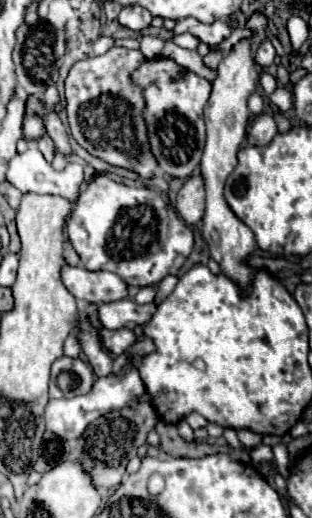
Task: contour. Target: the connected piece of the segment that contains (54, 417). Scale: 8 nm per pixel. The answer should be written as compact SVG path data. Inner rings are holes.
M136 327L134 329L134 335L136 335L136 341L122 353L114 359L114 373L108 375L108 377L102 377L102 379L96 379L94 381L94 387L88 395L82 395L82 397L72 397L72 399L50 399L48 405L46 405L46 413L44 413L44 419L46 419L46 429L52 431L54 435L62 437L62 439L78 439L84 429L94 421L98 419L100 415L106 415L110 411L116 411L116 409L122 409L126 407L132 399L140 397L146 387L140 379L140 373L138 373L138 367L142 363L142 359L146 355L150 355L154 351L154 343L150 341L150 337L146 337L142 333L142 327Z

